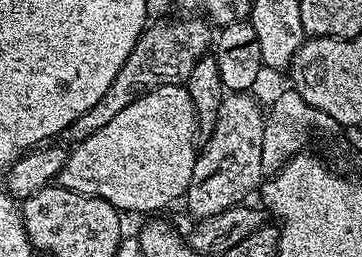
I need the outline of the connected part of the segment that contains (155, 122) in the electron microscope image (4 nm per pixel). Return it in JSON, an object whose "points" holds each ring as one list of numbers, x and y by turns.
{"points":[[171,84,170,86,158,86,157,88,143,92,141,96,134,102,130,102,130,106,126,106,126,110,114,114,114,119,106,122,106,126,102,126,98,130,94,130,94,134,90,134,85,140,79,141,75,145,76,149,68,152,66,162,62,166,58,177,59,187,66,190,74,190,78,194,86,194,94,198,102,198,106,202,110,202,110,206,114,206,121,213,127,212,152,212,148,214,160,214,167,204,172,204,176,199,183,197,190,186,190,178,194,174,194,162,198,155,198,125,196,123,196,107,194,102,190,102,190,94,187,87,182,84]]}

